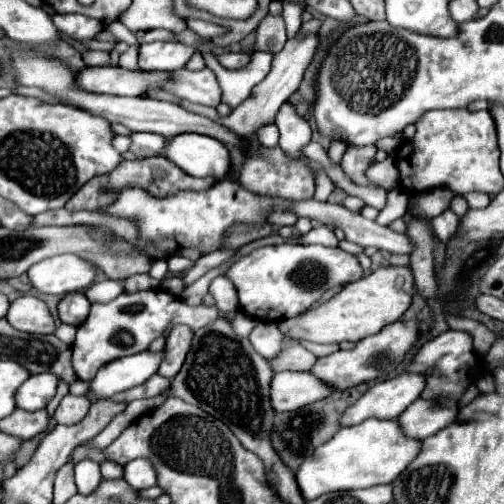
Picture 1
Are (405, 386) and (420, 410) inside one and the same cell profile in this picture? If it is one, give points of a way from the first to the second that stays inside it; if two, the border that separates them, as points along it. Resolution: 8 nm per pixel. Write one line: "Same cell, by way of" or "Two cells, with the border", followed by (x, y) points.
Two cells, with the border (395, 420), (404, 410), (406, 410), (406, 408), (410, 404), (412, 404), (412, 402), (415, 402), (419, 399)

